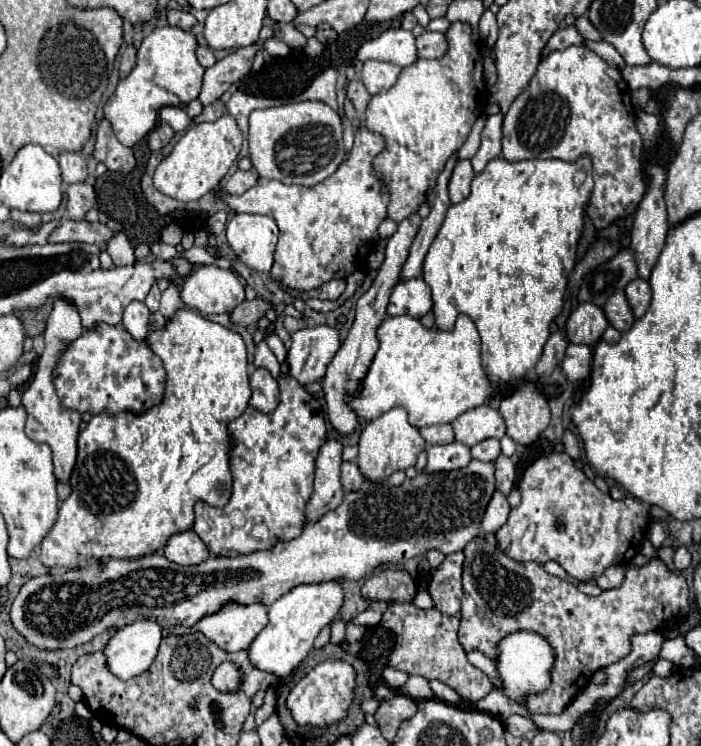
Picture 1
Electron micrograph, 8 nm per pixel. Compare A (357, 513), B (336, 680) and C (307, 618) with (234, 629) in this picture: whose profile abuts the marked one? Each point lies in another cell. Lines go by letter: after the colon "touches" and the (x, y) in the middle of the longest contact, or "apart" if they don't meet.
A: touches (228, 603)
B: apart
C: touches (261, 629)

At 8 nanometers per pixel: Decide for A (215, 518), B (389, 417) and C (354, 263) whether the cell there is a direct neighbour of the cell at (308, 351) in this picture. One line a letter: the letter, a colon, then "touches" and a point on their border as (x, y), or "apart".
A: touches (296, 380)
B: apart
C: apart

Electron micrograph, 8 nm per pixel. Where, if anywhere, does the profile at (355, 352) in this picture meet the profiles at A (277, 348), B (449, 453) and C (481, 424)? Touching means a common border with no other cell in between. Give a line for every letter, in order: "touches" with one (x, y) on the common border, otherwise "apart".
A: apart
B: apart
C: apart

